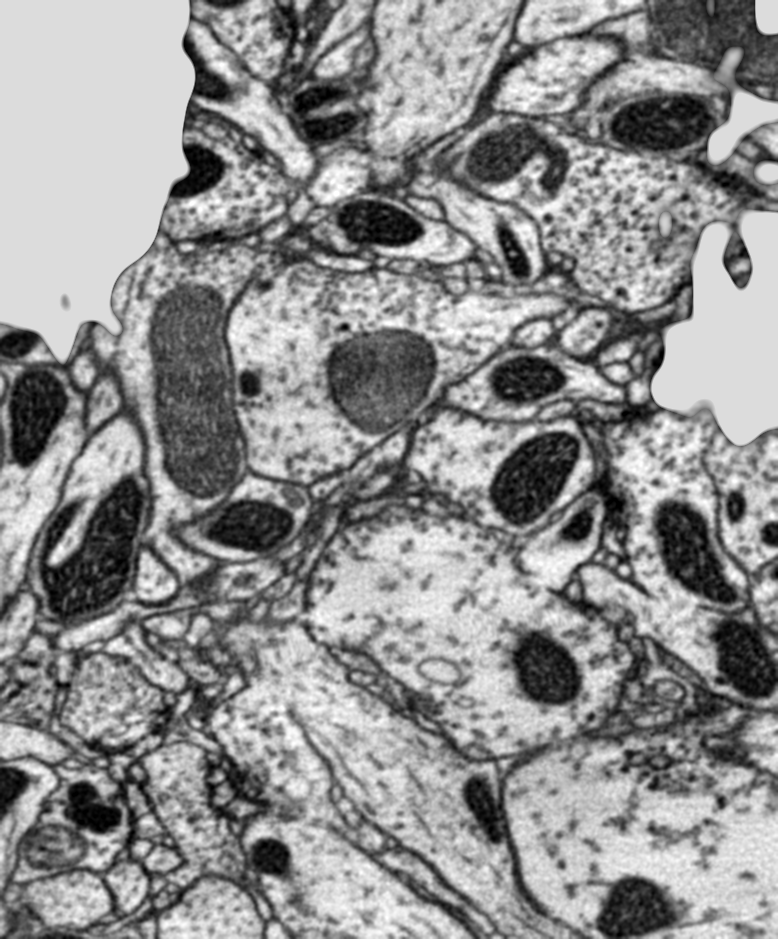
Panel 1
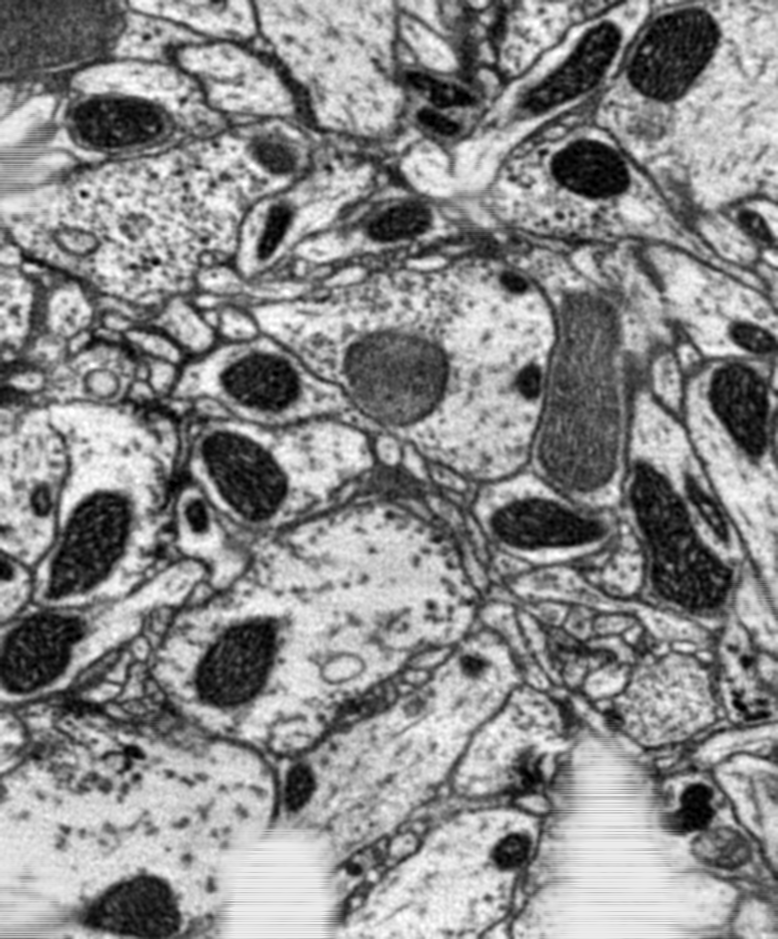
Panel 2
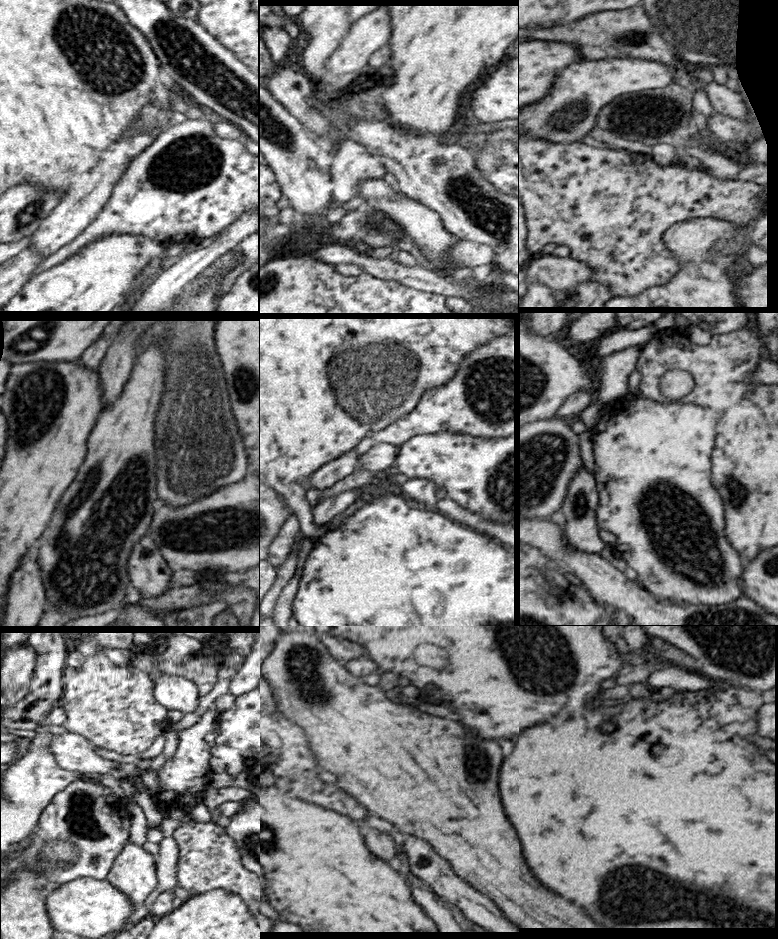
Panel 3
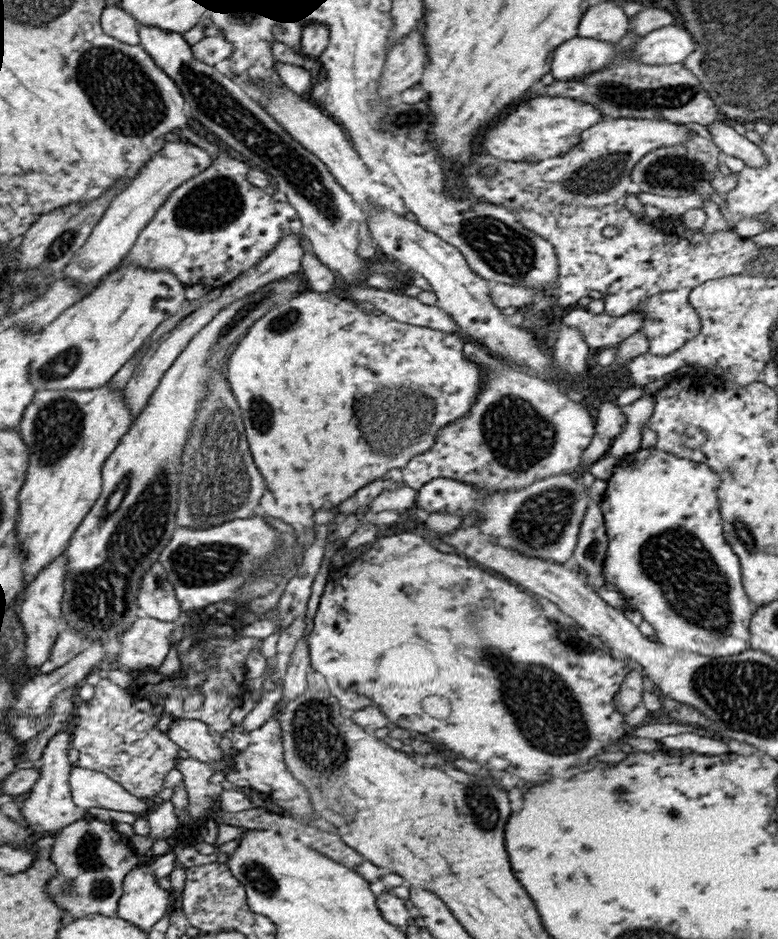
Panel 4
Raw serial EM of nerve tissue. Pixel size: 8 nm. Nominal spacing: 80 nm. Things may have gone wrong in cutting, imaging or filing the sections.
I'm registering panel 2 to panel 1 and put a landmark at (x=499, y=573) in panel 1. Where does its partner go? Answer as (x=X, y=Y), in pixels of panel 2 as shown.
(x=278, y=573)

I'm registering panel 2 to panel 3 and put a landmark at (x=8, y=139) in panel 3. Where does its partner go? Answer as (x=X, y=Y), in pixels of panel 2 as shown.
(x=768, y=141)

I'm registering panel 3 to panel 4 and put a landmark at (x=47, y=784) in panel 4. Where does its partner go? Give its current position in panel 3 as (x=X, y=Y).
(x=37, y=750)

